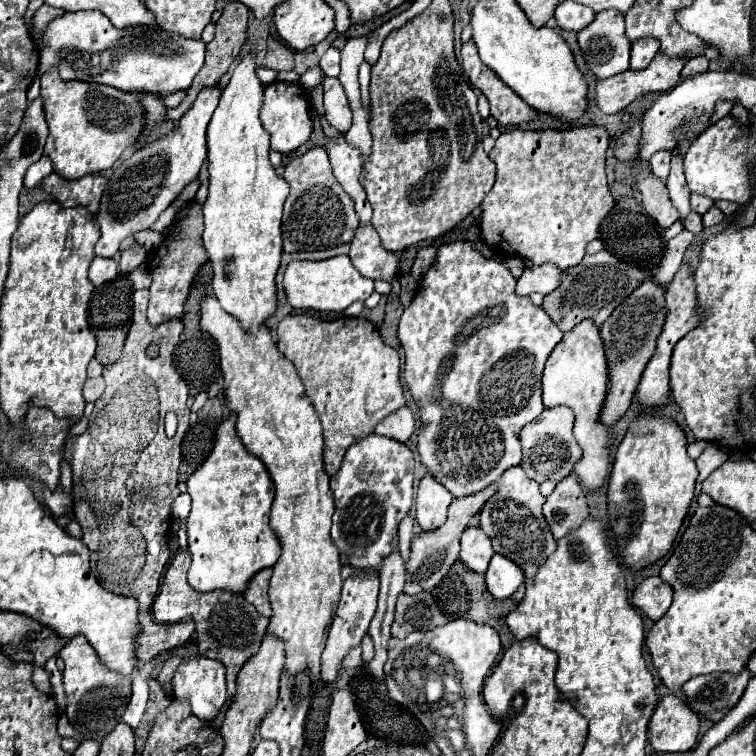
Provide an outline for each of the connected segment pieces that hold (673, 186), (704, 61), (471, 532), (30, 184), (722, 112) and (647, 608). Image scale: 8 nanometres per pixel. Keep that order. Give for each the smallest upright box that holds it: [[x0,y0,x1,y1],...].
[[666,148,690,220],[682,56,710,78],[460,528,494,574],[24,156,54,190],[710,102,734,124],[632,576,672,620]]

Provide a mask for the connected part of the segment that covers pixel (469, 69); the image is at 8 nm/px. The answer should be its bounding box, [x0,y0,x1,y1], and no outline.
[462,40,538,126]

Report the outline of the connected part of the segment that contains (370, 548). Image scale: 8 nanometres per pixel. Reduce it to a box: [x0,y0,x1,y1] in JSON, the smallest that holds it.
[330,434,414,572]

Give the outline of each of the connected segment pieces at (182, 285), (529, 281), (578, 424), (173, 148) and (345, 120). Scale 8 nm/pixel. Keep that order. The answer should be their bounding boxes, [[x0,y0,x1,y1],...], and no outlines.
[[146,198,208,324],[516,264,562,296],[542,320,608,488],[96,84,222,256],[324,78,352,133]]

